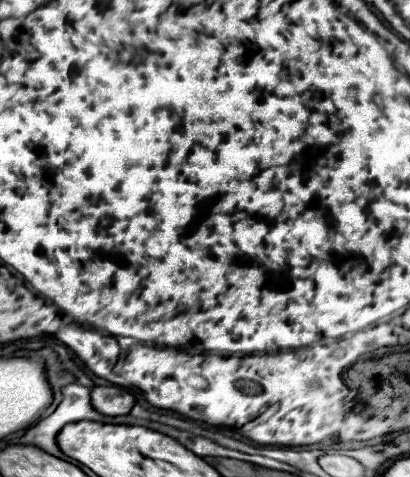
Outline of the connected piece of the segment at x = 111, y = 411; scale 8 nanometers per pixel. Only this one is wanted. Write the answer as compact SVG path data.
M94 386L92 388L92 406L104 416L128 414L134 408L134 396L120 386Z

